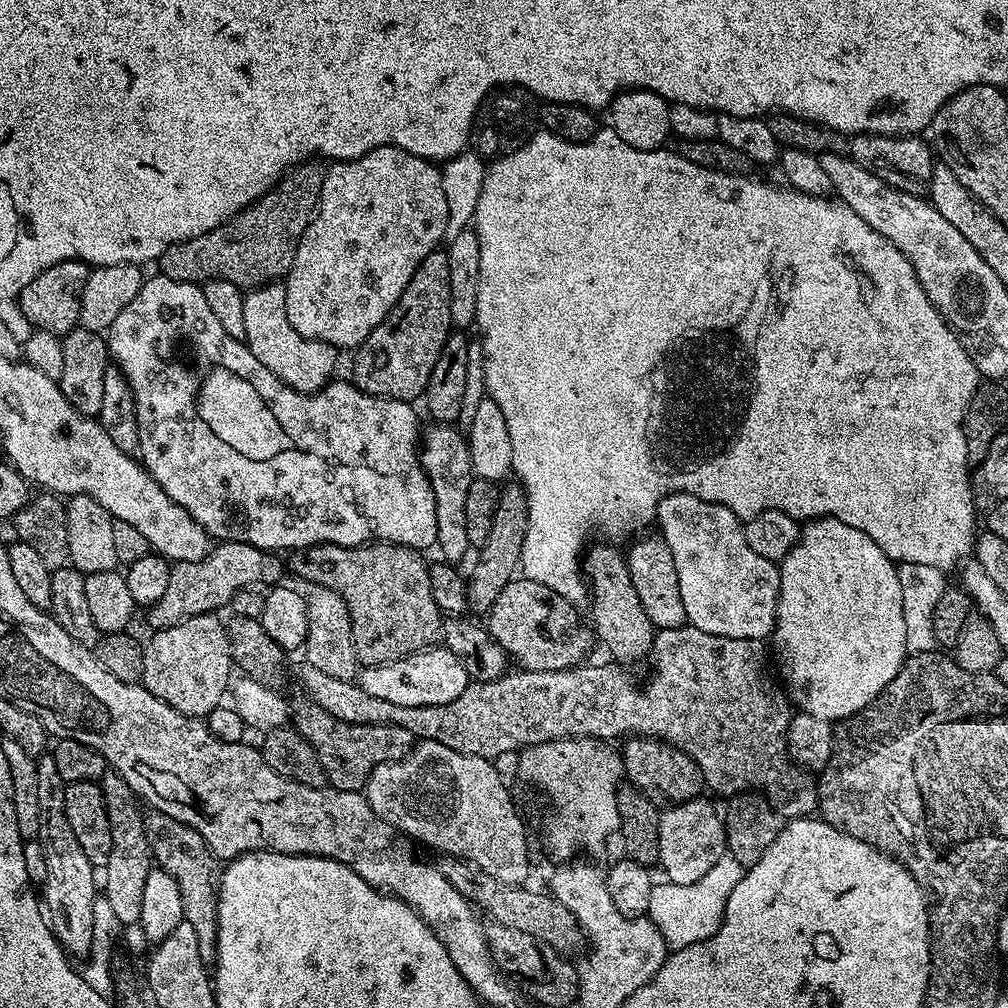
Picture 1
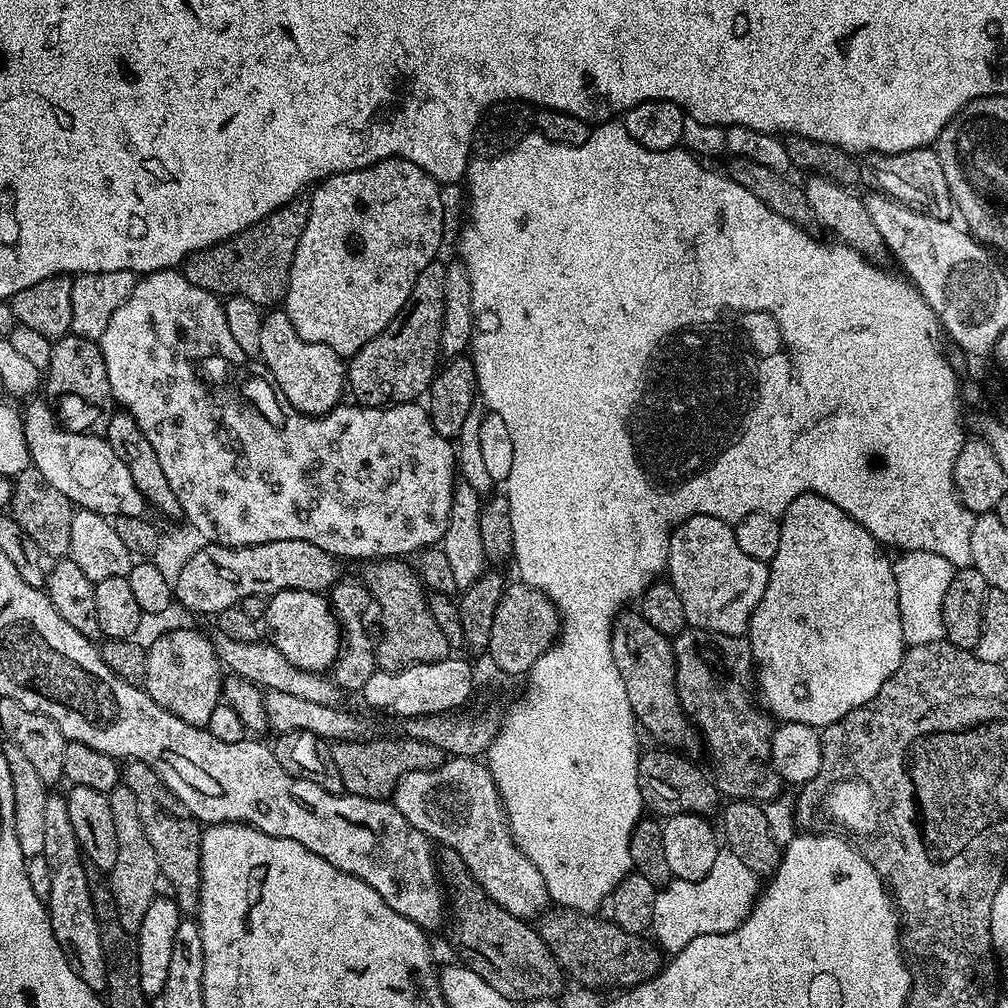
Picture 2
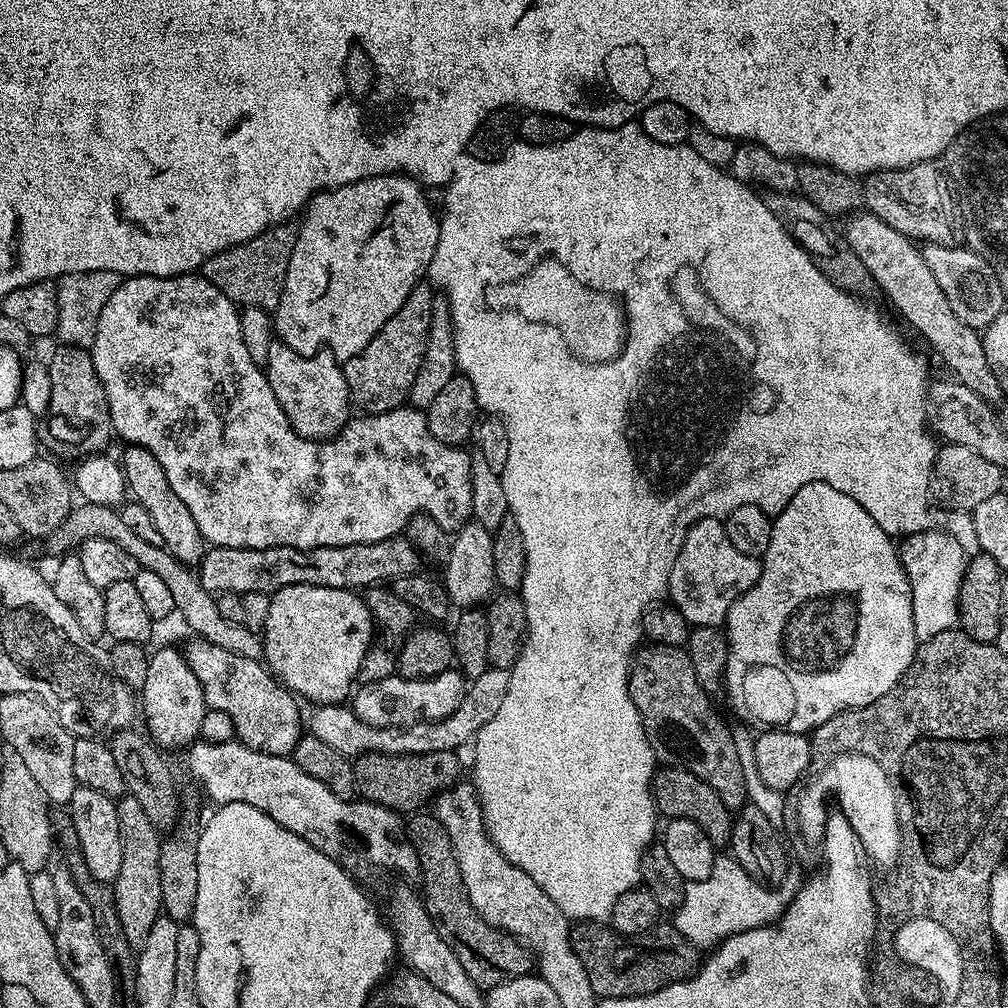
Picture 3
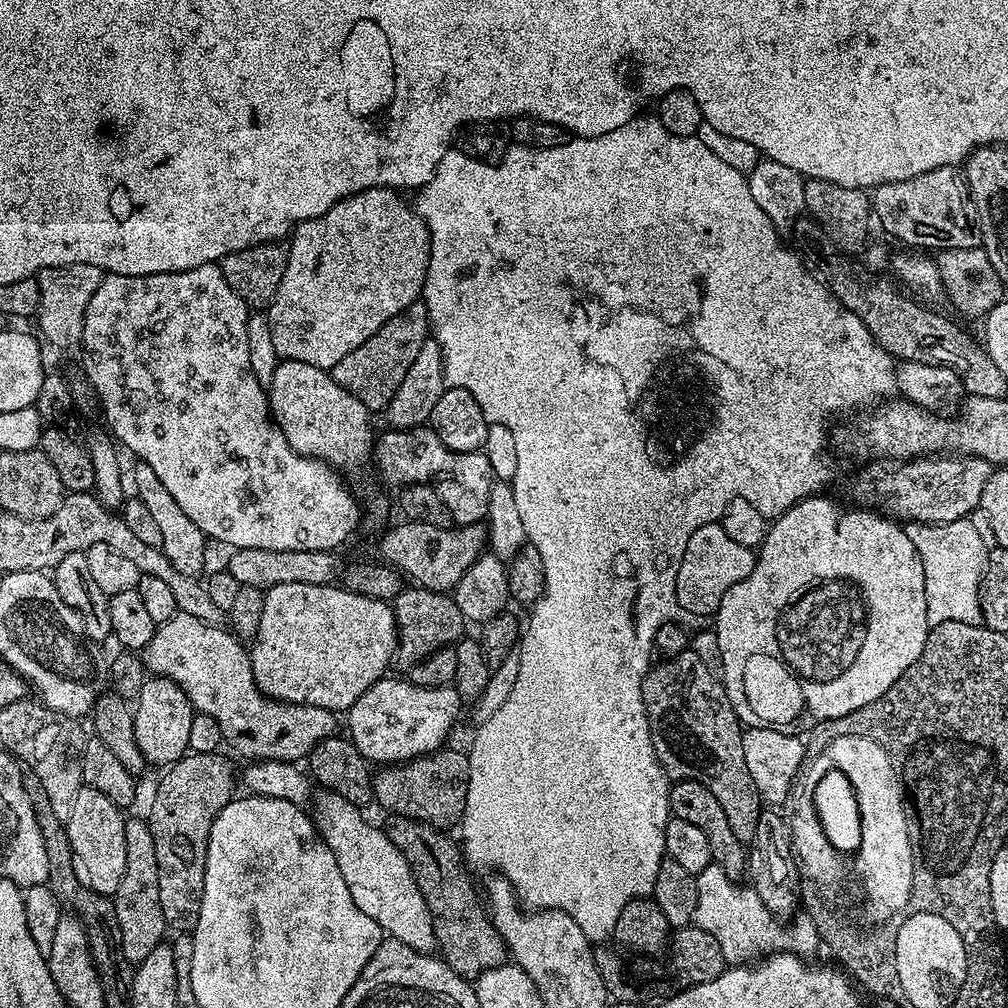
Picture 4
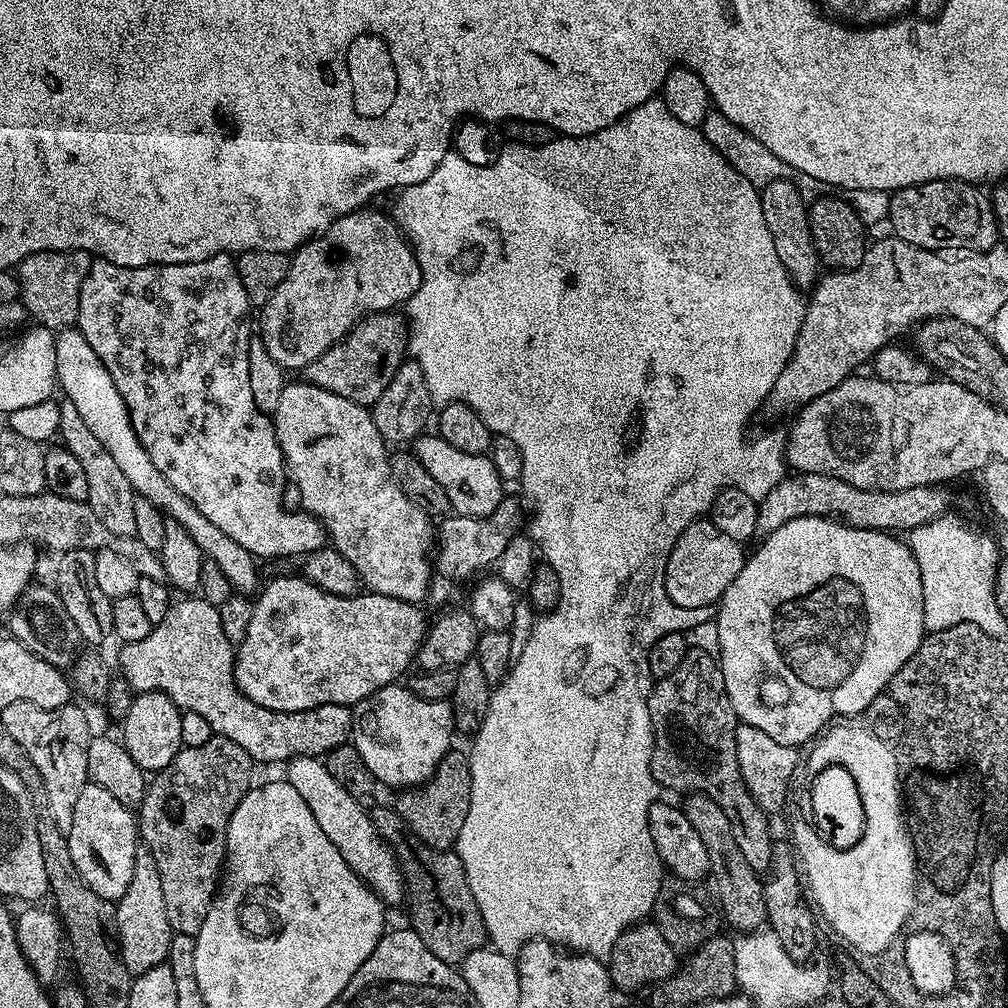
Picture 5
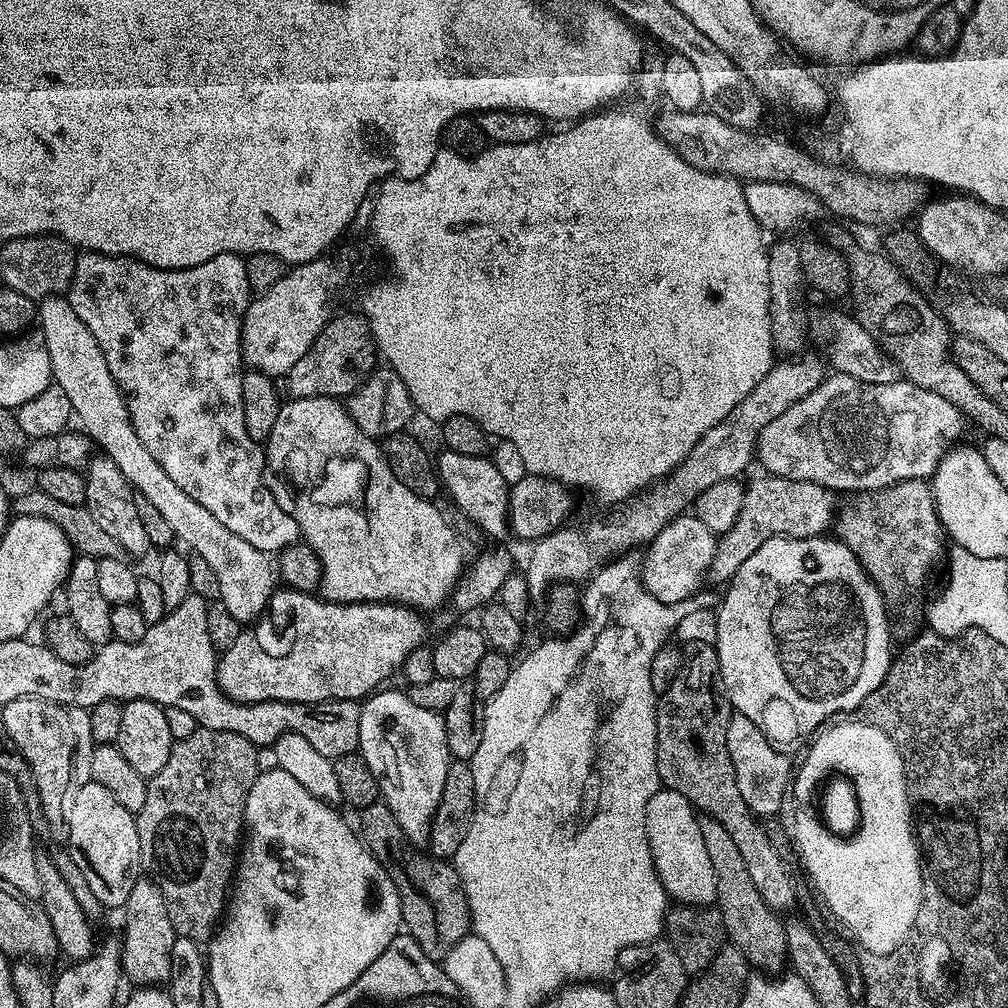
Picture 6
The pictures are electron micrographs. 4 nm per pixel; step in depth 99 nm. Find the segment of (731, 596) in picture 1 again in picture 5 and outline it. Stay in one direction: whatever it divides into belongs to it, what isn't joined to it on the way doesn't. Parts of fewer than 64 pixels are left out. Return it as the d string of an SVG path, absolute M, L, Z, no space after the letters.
M711 519L695 520L685 530L672 548L670 558L664 571L664 589L670 598L682 610L704 608L707 604L715 605L724 595L726 586L738 578L738 570L742 570L746 559L741 541L730 538L730 534L722 534Z

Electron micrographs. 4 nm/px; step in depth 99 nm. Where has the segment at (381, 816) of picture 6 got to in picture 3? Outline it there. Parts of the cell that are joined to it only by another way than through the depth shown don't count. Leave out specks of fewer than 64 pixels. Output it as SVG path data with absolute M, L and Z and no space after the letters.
M424 814L409 815L406 827L408 837L412 839L412 845L418 854L418 880L419 883L424 883L422 899L438 934L442 934L442 942L446 942L446 946L454 950L458 962L462 962L462 970L466 970L466 974L470 974L470 978L478 986L501 984L512 978L529 975L534 968L531 951L517 937L490 926L478 914L478 910L474 910L462 882L450 834L446 834L442 822L438 822L435 814L420 815Z

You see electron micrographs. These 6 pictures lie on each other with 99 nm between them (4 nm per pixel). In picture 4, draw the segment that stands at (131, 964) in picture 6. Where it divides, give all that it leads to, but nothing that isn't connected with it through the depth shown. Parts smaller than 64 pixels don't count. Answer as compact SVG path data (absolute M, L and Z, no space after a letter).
M129 815L124 821L124 829L126 830L126 874L122 874L122 882L118 882L114 907L122 942L122 954L135 966L141 964L154 951L154 946L165 943L164 932L167 933L169 927L162 914L162 902L158 902L158 854L154 850L154 834L150 834L150 826L143 815Z

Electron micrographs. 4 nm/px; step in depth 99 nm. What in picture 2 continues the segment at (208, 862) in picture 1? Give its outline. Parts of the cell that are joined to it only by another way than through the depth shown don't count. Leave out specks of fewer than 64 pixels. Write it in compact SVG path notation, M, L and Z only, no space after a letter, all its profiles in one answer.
M130 760L123 765L122 783L134 790L134 798L138 798L142 830L146 830L150 846L154 846L154 858L158 858L161 877L172 883L170 892L181 913L199 913L201 821L192 816L187 806L164 785L162 778L140 760Z

